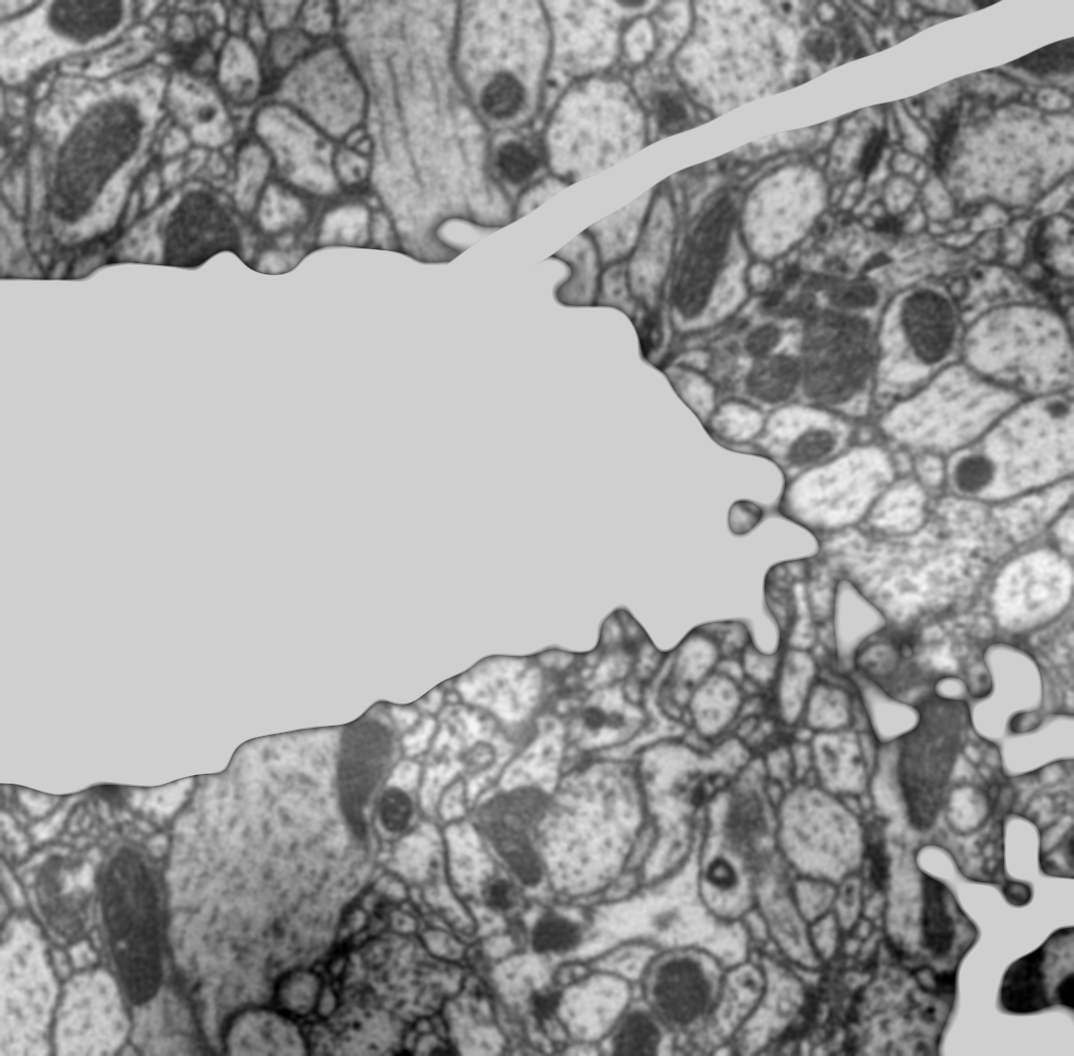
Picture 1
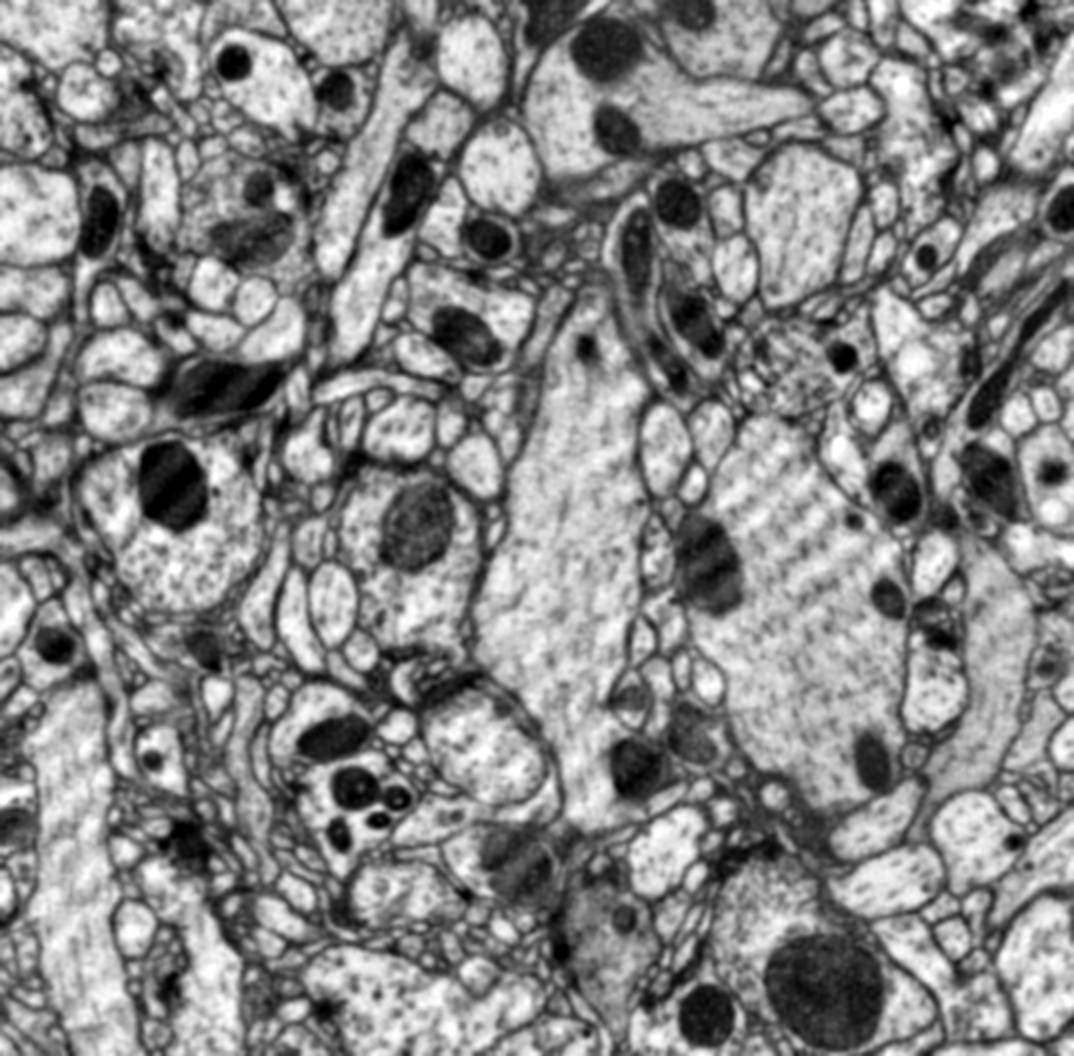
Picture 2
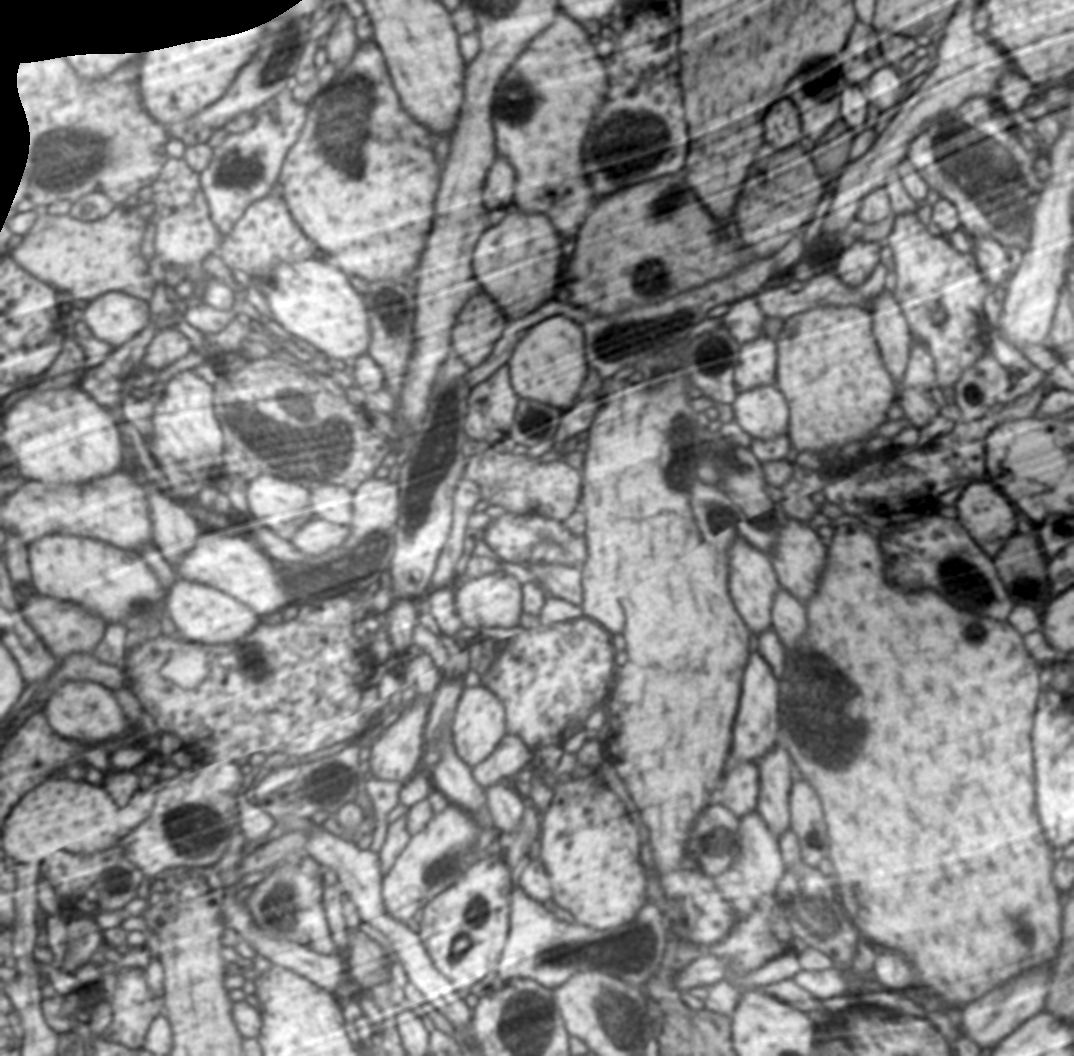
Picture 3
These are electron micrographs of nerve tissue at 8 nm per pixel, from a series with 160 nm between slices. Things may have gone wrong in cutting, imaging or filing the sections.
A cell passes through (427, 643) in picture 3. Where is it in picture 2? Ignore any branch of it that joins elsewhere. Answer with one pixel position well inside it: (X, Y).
(305, 454)

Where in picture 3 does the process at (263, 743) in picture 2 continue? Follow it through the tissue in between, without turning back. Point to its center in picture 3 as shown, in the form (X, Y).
(397, 839)

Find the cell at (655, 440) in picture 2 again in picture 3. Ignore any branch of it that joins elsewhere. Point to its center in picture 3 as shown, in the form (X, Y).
(754, 581)

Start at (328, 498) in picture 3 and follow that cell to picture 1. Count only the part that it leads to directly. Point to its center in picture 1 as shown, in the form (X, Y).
(734, 423)

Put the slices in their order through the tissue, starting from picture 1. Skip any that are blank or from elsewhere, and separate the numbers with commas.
1, 3, 2

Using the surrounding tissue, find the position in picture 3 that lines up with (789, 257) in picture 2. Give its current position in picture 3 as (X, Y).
(820, 387)

